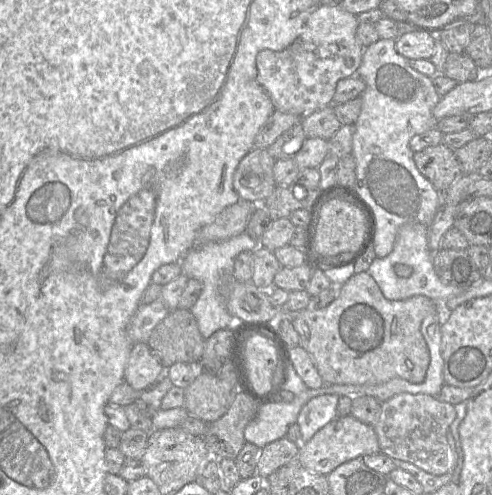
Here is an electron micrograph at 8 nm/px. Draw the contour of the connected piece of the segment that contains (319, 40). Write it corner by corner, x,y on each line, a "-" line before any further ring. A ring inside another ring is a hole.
320,4
309,16
302,32
288,47
281,51
264,49
257,54
256,80
271,98
275,110
304,117
333,105
338,81
356,75
362,61
364,48
356,38
358,24
357,15
344,10
340,5

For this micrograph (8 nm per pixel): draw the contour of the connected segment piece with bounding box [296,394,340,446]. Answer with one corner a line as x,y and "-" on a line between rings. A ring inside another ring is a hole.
324,394
312,398
300,411
296,423
300,427
301,446
307,443
317,431
338,417
337,394

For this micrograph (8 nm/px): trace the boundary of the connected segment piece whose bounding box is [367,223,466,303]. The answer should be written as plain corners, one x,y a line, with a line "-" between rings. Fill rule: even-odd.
407,223
403,225
400,227
396,235
396,241
394,243
392,252
384,258
376,257
376,259
371,263
367,273
375,280
386,299
391,301
399,301
411,298
413,296
425,296
432,299
436,303
443,303
449,298
458,296
466,290
443,284
435,273
432,262
433,252
429,249
428,246
428,230
429,226
424,226
420,223
-
396,264
405,264
410,266
412,269
411,275
408,277
397,276
394,271
394,266

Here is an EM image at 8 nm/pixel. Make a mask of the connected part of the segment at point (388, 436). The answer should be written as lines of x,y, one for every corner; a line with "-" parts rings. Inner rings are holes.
400,393
381,403
381,410
373,429
377,435
381,453
394,460
412,463
429,474
439,476
449,471
453,465
454,456
457,465
455,441
450,432
450,425
455,418
456,411
452,404
439,402
425,394

